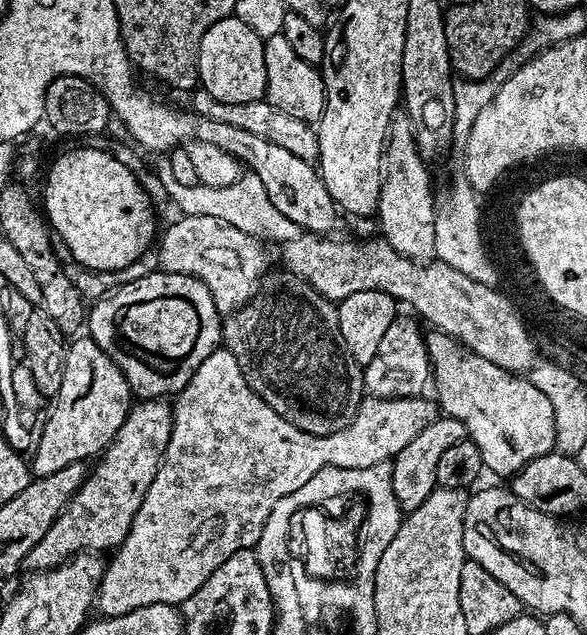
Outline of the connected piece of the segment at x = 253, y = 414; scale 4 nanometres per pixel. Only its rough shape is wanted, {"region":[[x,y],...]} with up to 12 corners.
{"region":[[212,351],[105,563],[97,613],[188,600],[328,466],[389,463],[439,417],[366,396],[312,436]]}

